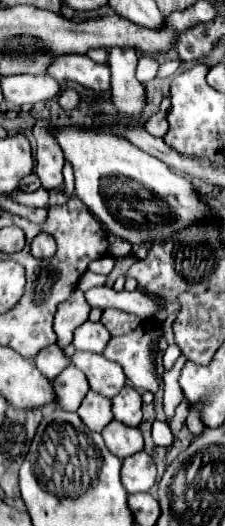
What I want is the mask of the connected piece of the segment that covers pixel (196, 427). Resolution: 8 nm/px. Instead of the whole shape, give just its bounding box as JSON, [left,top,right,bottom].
[186,408,204,436]

